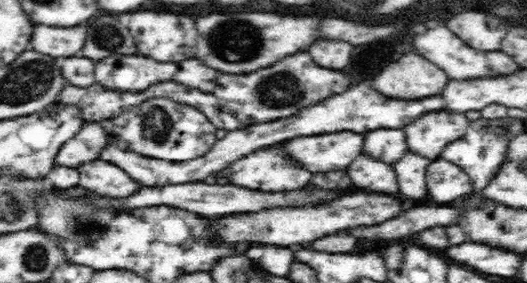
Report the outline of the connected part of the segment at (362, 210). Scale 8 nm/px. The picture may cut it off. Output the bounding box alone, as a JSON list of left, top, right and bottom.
[212,193,402,247]

